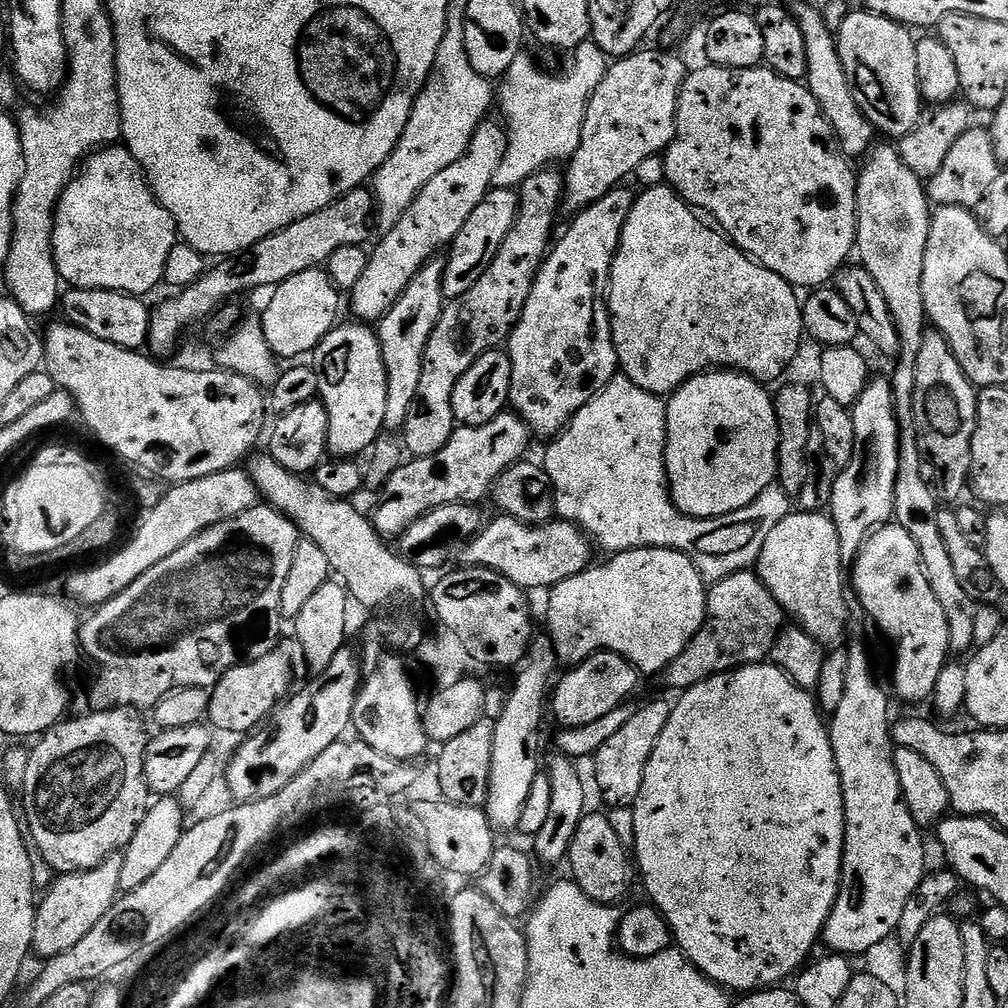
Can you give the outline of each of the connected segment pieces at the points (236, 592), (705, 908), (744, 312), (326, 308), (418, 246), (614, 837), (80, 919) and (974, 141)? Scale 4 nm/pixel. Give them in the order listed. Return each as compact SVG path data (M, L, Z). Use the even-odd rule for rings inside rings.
M257 506L240 512L234 518L226 522L218 522L202 534L190 538L186 546L174 550L167 558L162 558L158 566L150 566L146 574L139 576L126 590L122 590L117 596L112 596L105 604L99 605L96 612L89 620L85 619L80 625L80 650L83 659L92 663L92 672L96 675L96 681L92 684L92 700L97 709L101 708L127 708L129 710L141 710L140 708L155 709L160 701L169 694L185 688L211 689L225 672L245 660L257 660L262 654L270 654L281 643L280 623L282 617L282 586L286 586L286 574L290 574L290 566L294 562L294 550L299 546L302 533L296 527L296 523L289 516L283 516L275 508Z
M771 662L741 664L729 672L719 672L717 676L698 682L681 696L684 697L672 704L670 722L666 722L666 730L662 730L662 738L658 738L658 746L654 746L654 754L650 754L650 762L646 762L642 790L631 807L634 834L630 840L636 843L634 864L639 879L640 876L644 879L644 888L649 896L647 899L672 927L675 947L703 976L708 976L732 994L771 988L805 967L806 961L813 955L812 947L824 935L824 927L840 893L840 871L844 857L844 795L832 740L828 737L829 725L822 715L817 697L809 689L796 685L787 672Z
M671 187L644 188L641 193L641 196L639 193L632 201L632 209L628 212L626 226L620 235L620 245L612 263L612 279L608 282L608 314L612 322L612 341L620 359L619 371L628 376L630 382L634 382L634 386L642 386L642 390L665 398L671 397L672 393L677 388L681 388L691 376L697 376L709 370L735 370L761 382L776 379L779 381L790 360L798 352L801 340L806 336L804 310L801 297L796 297L797 289L786 283L778 274L765 268L763 264L759 264L757 260L753 260L748 253L741 252L711 223L703 224L692 205L682 200Z
M323 267L302 270L302 274L286 278L286 282L277 284L269 296L272 297L268 300L268 309L264 316L259 317L259 321L264 327L270 350L281 361L292 362L315 352L322 338L326 338L328 331L338 323L336 315L340 312L342 292Z
M492 119L481 120L472 136L470 146L460 155L458 162L454 162L454 166L446 166L446 170L442 170L442 174L430 178L430 182L426 182L426 186L420 191L418 198L414 198L410 210L406 210L406 214L402 214L402 218L398 218L398 226L394 226L394 230L385 232L379 237L381 240L377 242L376 249L374 247L371 249L366 271L362 273L362 282L358 282L358 286L350 289L352 312L356 315L353 317L357 321L379 322L388 313L390 306L394 306L394 302L402 294L402 290L406 286L410 286L414 274L418 274L421 266L427 260L433 259L434 254L439 253L436 252L439 248L444 250L451 245L458 230L462 230L462 226L466 226L466 218L470 218L470 214L474 214L474 206L478 206L478 202L482 202L482 198L486 198L486 194L492 191L492 179L497 173L498 166L503 162L503 154L505 154L507 146L505 125L499 119Z
M589 811L582 818L582 822L578 822L578 830L574 830L574 842L570 842L568 847L568 855L566 857L566 868L569 868L571 879L578 885L587 896L594 902L599 904L619 905L620 899L628 892L628 883L631 882L632 876L634 880L634 864L630 859L630 852L624 849L626 844L625 837L621 836L618 830L614 830L614 826L610 826L607 815L602 811Z
M123 851L113 852L96 868L85 872L69 872L55 877L57 880L53 882L52 889L45 896L43 893L36 905L36 921L34 922L34 938L32 939L35 955L47 958L66 954L66 950L71 950L85 934L90 934L90 929L102 919L102 914L106 914L106 910L110 910L116 905L116 901L121 895L120 879L122 878L123 861Z
M970 126L962 138L954 142L954 147L950 149L950 154L946 154L946 163L939 168L938 174L926 181L929 201L936 206L956 204L960 208L975 210L983 204L986 190L994 186L994 178L998 178L1001 171L1002 165L994 150L991 131L987 127Z

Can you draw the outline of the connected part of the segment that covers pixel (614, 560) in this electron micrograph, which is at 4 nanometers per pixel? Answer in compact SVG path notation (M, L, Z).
M639 548L617 552L605 564L597 563L582 574L554 585L548 596L548 629L557 661L575 666L601 650L616 652L629 660L642 674L663 673L704 622L708 607L706 581L686 554L669 548Z

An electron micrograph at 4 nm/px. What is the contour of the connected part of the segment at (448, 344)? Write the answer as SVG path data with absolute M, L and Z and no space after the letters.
M552 166L543 168L520 184L516 221L510 226L510 234L506 234L506 242L498 246L494 262L490 262L486 274L482 274L466 294L445 303L438 326L434 326L434 334L430 334L430 342L426 342L418 394L402 429L402 444L409 457L438 454L438 450L446 446L458 427L452 405L458 378L474 366L483 352L499 349L512 335L512 328L526 306L526 298L530 298L532 283L554 243L556 219L562 213L564 173L556 170Z

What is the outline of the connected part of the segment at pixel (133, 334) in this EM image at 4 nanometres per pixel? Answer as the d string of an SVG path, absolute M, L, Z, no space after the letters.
M72 288L62 296L62 310L64 308L71 323L94 334L94 338L102 338L106 342L114 342L114 346L133 350L143 349L148 343L152 312L144 303L139 296L115 292L109 288Z

